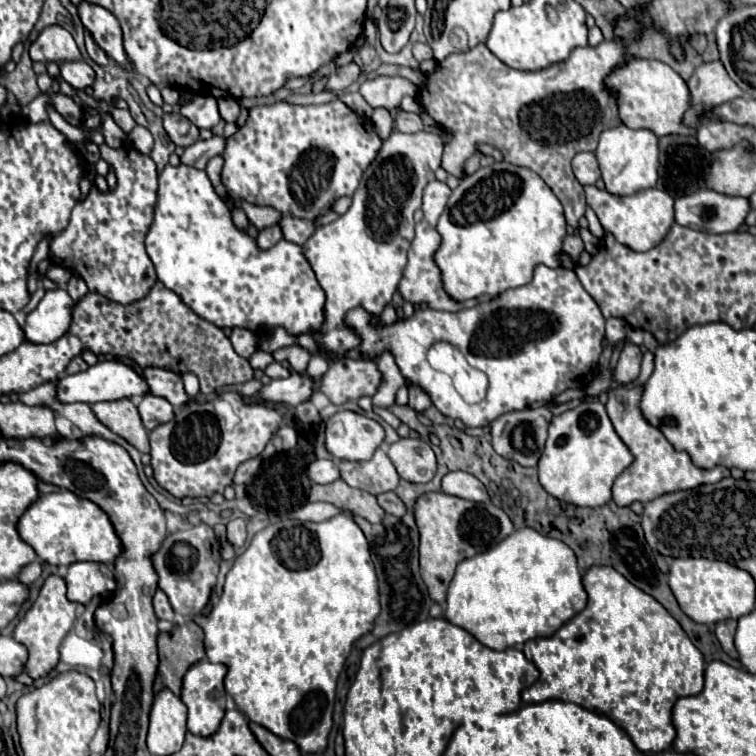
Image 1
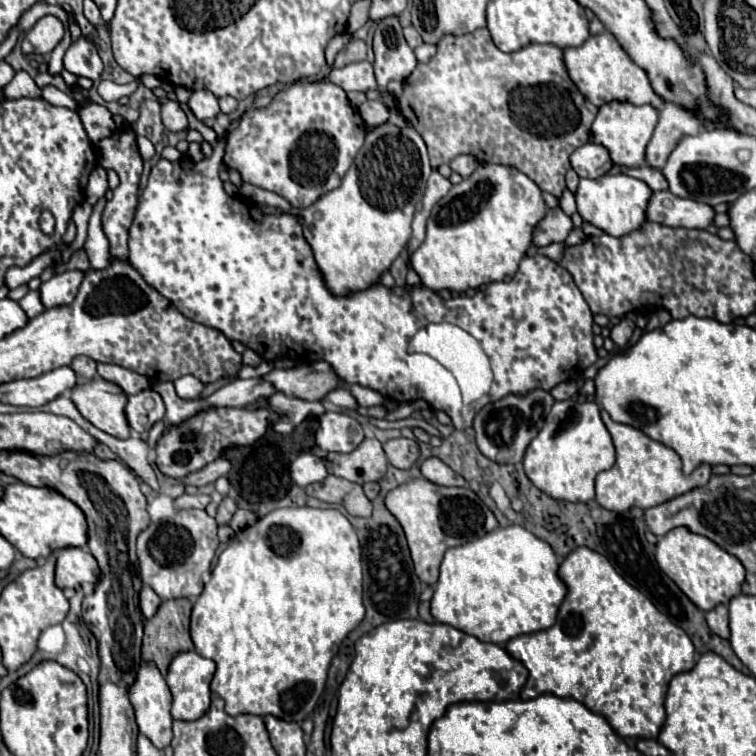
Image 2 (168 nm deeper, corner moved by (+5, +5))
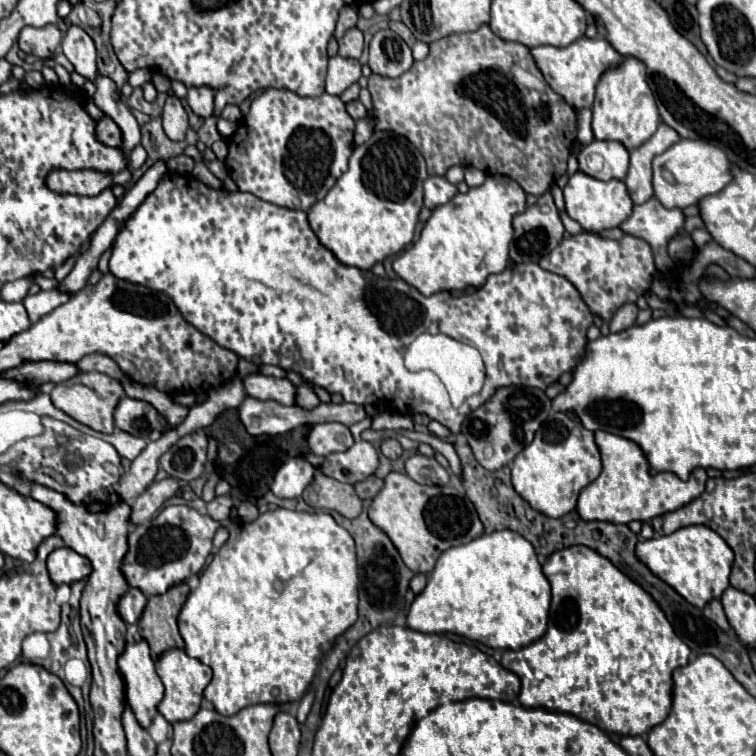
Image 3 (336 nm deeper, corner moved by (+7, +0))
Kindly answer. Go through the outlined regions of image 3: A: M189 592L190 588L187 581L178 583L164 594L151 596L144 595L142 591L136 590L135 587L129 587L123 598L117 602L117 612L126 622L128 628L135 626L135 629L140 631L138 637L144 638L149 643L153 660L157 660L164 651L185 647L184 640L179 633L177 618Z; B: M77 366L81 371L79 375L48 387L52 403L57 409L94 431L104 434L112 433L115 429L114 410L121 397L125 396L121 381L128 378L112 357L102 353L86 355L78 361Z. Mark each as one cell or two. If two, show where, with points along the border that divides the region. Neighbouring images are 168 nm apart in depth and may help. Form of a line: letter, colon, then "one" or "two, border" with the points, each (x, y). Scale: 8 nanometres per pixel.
A: two, border (147, 596), (146, 605), (136, 625)
B: two, border (81, 372), (92, 370), (103, 372), (120, 382)

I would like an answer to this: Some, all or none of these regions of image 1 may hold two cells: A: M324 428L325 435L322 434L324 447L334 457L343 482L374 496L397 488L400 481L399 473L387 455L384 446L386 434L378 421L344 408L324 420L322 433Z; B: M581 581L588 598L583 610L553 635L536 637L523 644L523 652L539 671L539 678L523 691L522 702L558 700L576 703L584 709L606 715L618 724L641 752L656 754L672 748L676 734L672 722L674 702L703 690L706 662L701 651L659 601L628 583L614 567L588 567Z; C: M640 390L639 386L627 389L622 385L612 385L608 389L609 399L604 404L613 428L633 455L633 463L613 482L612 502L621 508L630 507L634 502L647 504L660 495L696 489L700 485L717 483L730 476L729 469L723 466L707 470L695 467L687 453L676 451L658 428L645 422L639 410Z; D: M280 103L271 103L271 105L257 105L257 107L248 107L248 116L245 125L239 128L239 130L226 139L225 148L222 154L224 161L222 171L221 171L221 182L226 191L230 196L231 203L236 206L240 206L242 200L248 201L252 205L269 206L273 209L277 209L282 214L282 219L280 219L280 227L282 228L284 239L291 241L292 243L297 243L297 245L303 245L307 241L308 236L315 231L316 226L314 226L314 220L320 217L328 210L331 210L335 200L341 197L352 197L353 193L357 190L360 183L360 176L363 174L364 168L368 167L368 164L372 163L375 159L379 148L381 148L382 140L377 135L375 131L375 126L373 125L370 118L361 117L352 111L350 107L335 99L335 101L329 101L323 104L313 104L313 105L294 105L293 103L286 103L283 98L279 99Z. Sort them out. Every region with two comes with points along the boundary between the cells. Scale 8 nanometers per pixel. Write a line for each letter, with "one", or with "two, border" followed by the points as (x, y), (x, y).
A: two, border (383, 445), (380, 445), (366, 459), (338, 459), (336, 461)
B: one
C: one
D: one

